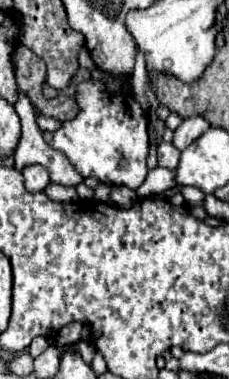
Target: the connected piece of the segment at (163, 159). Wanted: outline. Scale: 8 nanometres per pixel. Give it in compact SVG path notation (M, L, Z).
M162 141L158 145L158 167L166 167L166 169L176 169L176 163L180 161L180 151L172 145Z

